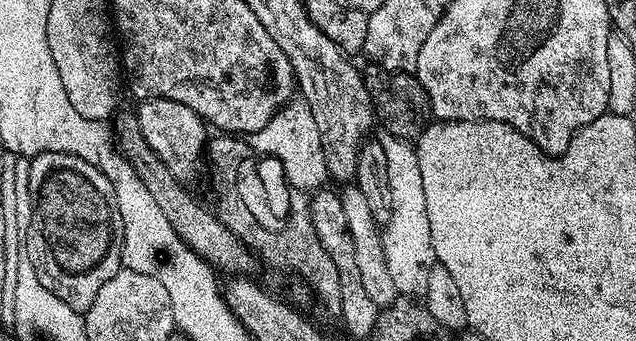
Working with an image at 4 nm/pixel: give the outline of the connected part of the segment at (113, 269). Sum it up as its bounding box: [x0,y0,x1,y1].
[22,153,122,313]

